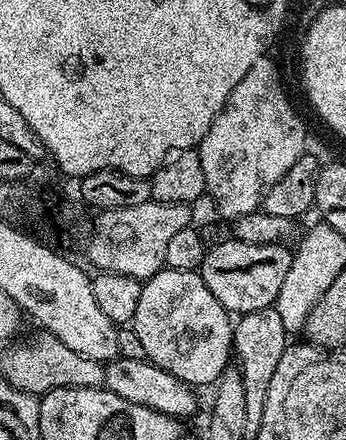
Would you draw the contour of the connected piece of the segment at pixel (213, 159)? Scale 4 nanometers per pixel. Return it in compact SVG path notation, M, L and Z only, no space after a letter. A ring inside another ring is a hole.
M267 55L258 58L250 70L246 70L246 78L234 86L230 98L222 106L222 110L214 118L210 130L202 138L198 146L202 174L206 174L204 187L207 199L216 203L216 208L225 216L228 222L242 218L246 214L257 211L263 205L264 196L269 188L273 188L278 181L305 155L304 124L298 113L292 109L288 101L288 92L280 81L280 72L276 64Z

